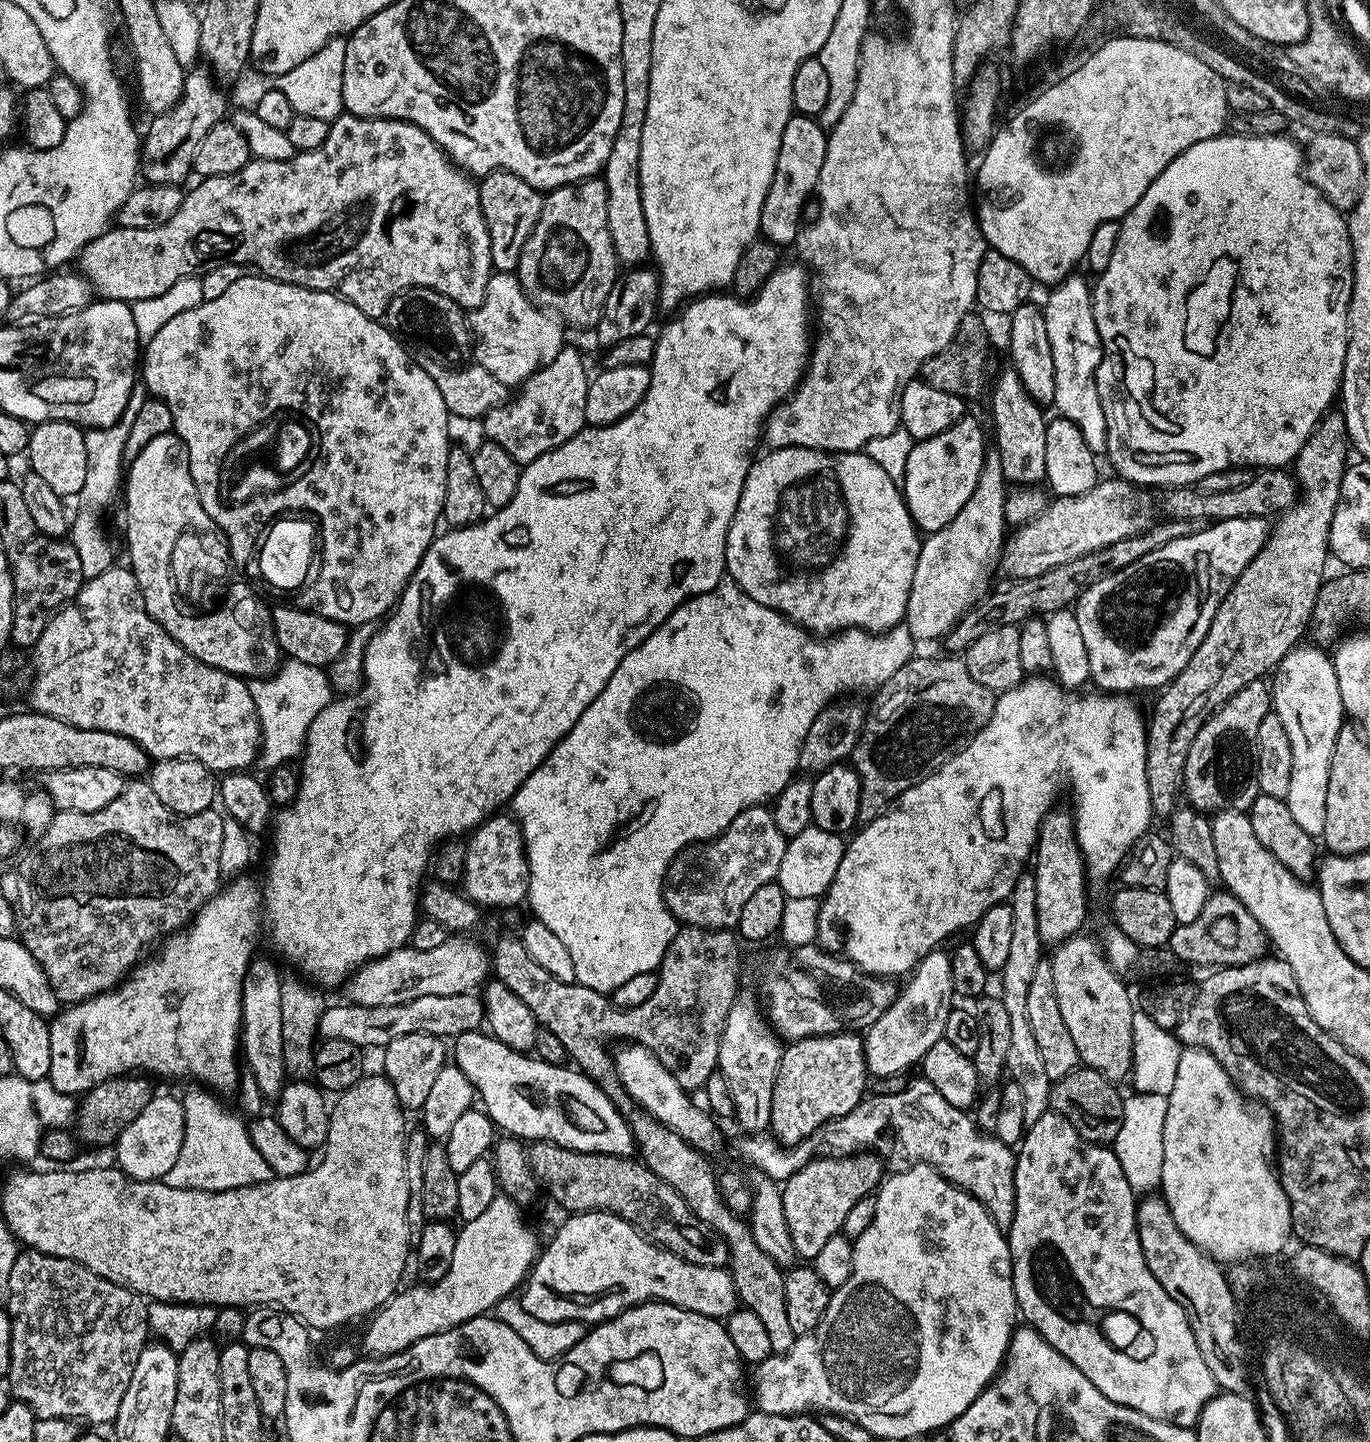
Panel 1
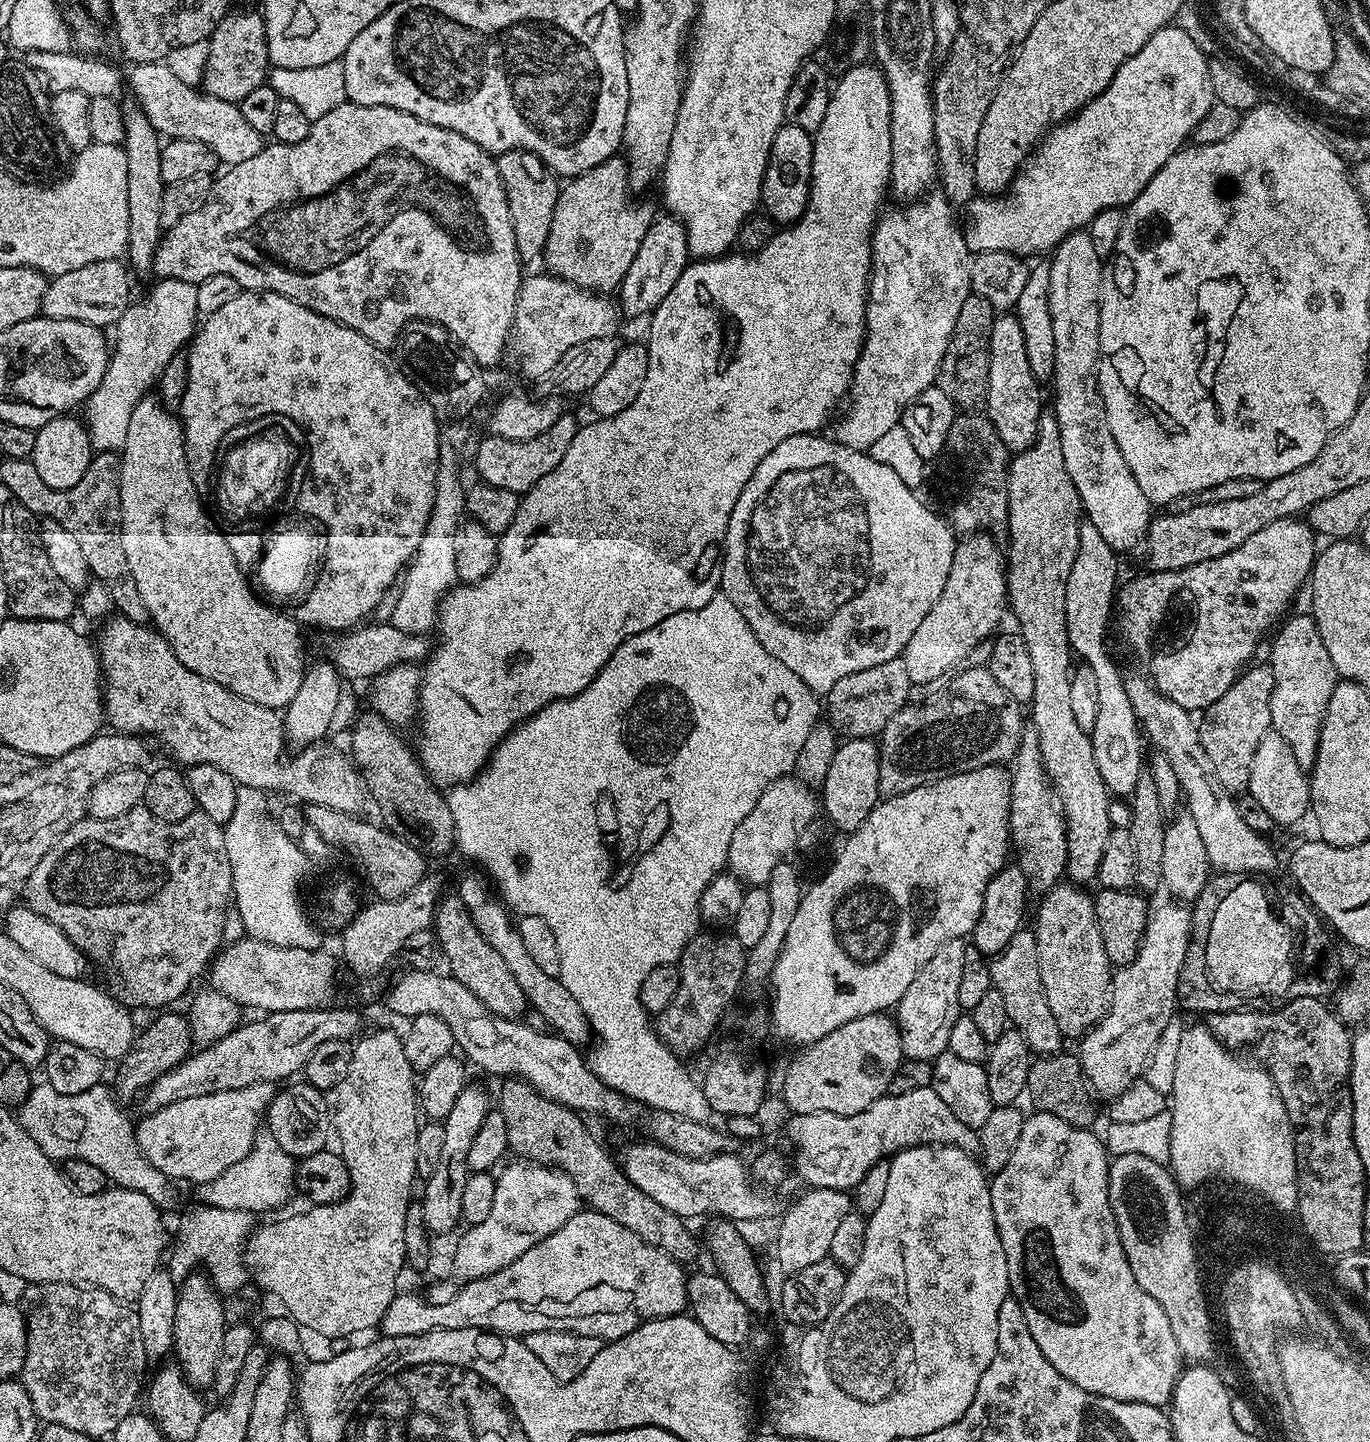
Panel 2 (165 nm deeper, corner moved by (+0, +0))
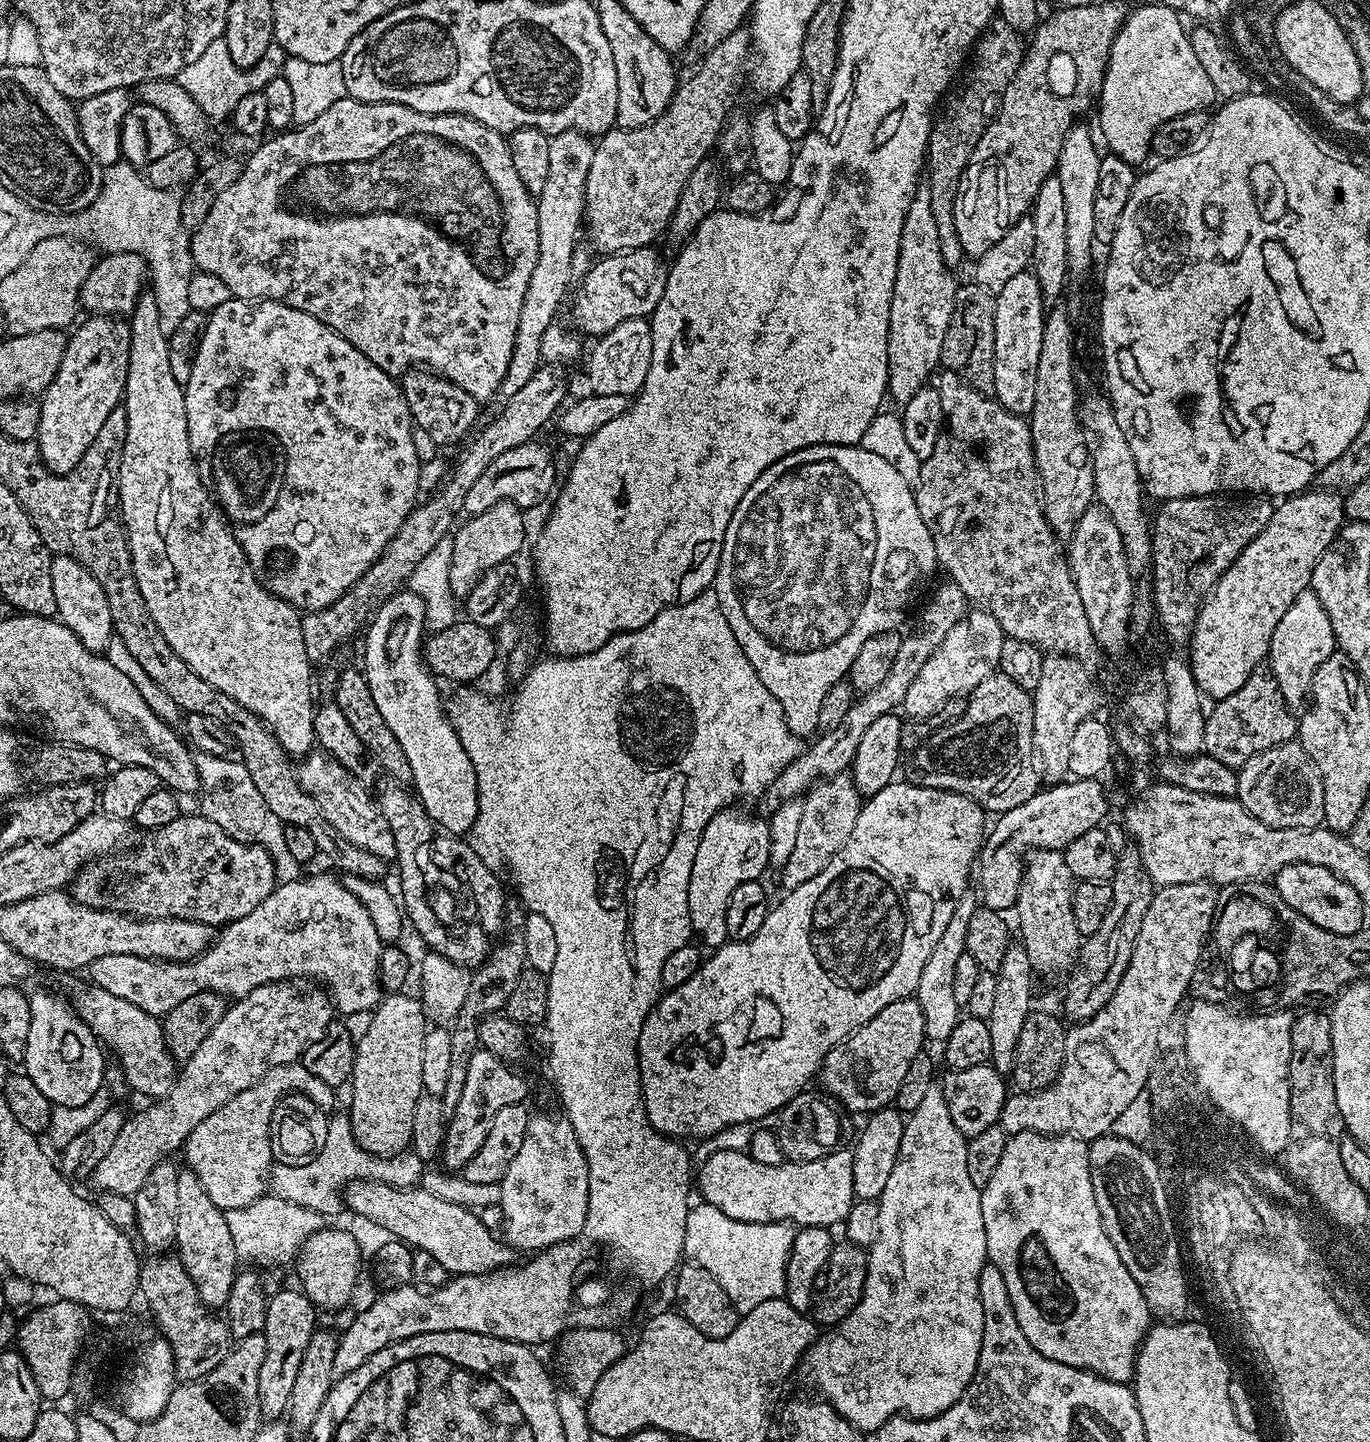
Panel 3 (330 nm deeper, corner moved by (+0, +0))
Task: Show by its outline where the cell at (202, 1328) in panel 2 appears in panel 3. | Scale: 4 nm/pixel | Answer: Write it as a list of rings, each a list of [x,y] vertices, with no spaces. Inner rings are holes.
[[[187,1166],[181,1167],[178,1171],[178,1218],[174,1252],[179,1256],[182,1266],[186,1266],[186,1274],[198,1290],[198,1298],[209,1310],[220,1310],[227,1305],[238,1271],[234,1241],[224,1213],[225,1209],[214,1206],[210,1194],[206,1194],[206,1186],[198,1182],[196,1175]]]

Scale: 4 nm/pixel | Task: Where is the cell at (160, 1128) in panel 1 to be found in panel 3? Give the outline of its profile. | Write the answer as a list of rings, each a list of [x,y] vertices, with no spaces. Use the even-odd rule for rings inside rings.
[[[301,1061],[284,1063],[282,1066],[274,1066],[273,1069],[268,1070],[260,1080],[255,1080],[240,1094],[234,1094],[230,1102],[218,1106],[218,1110],[214,1110],[210,1118],[202,1118],[202,1122],[198,1122],[194,1130],[190,1130],[182,1149],[183,1163],[196,1175],[198,1182],[206,1186],[206,1194],[210,1194],[214,1206],[225,1210],[238,1210],[242,1206],[250,1206],[250,1202],[265,1195],[268,1188],[268,1175],[274,1163],[272,1143],[269,1140],[269,1126],[278,1102],[286,1095],[306,1095],[320,1109],[330,1112],[335,1109],[337,1093],[326,1082],[315,1077]]]

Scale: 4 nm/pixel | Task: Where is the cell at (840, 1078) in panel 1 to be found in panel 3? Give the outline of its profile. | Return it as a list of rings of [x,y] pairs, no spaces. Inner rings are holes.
[[[914,998],[890,1002],[886,1010],[878,1010],[870,1022],[829,1050],[820,1063],[818,1084],[820,1080],[825,1088],[823,1091],[837,1105],[845,1104],[850,1111],[863,1114],[877,1112],[879,1108],[889,1107],[895,1101],[911,1062],[925,1047],[923,1044],[926,1044],[926,1037],[919,1002]]]

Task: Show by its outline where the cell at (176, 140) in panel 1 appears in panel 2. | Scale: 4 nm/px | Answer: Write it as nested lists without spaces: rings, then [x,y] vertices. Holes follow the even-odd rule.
[[[229,11],[207,39],[209,57],[206,59],[202,88],[207,95],[222,102],[239,105],[240,100],[246,98],[246,94],[251,94],[258,90],[258,86],[266,83],[270,65],[263,15],[259,11],[236,11]]]

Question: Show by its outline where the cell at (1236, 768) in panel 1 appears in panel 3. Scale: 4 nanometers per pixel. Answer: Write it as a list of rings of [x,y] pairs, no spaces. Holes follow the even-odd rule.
[[[1257,670],[1226,698],[1211,705],[1204,722],[1204,752],[1218,762],[1238,770],[1254,754],[1287,744],[1297,735],[1298,720],[1284,701],[1281,681],[1264,670]]]

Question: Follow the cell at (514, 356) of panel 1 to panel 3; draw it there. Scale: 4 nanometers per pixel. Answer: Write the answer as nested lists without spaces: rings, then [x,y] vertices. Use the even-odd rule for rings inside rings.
[[[655,247],[636,248],[632,252],[617,252],[605,255],[593,263],[583,275],[580,289],[571,297],[572,316],[576,319],[575,327],[585,337],[599,338],[604,336],[618,322],[630,318],[648,318],[662,298],[662,290],[668,281],[665,265],[660,265],[660,256]]]

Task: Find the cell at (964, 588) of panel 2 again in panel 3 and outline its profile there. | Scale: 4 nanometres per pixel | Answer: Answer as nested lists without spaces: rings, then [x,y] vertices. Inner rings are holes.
[[[972,610],[952,627],[950,634],[926,658],[922,670],[910,682],[910,690],[906,690],[906,698],[902,705],[905,717],[913,716],[916,720],[924,720],[935,712],[940,712],[955,696],[967,697],[990,673],[997,671],[1002,654],[1002,642],[1005,639],[1002,626],[988,612]]]

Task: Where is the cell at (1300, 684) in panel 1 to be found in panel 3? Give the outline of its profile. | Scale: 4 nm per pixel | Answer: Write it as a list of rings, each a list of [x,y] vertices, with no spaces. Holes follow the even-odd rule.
[[[1311,590],[1298,594],[1290,610],[1282,614],[1282,622],[1274,626],[1274,638],[1270,642],[1270,650],[1267,654],[1270,664],[1272,660],[1271,675],[1277,678],[1311,677],[1312,673],[1318,670],[1318,666],[1322,666],[1322,662],[1326,662],[1326,658],[1330,658],[1330,654],[1337,651],[1337,648],[1336,635],[1330,626],[1330,618],[1322,602],[1318,602],[1318,598]]]

